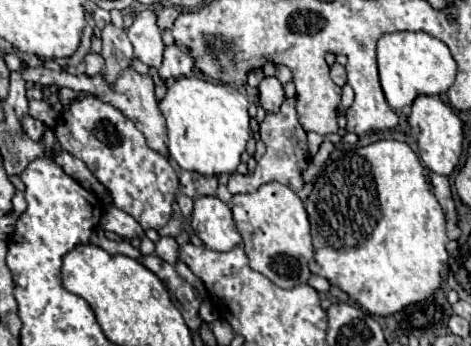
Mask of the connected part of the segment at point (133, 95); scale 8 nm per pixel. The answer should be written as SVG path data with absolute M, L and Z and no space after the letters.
M28 67L22 71L24 80L27 82L34 82L36 85L56 85L56 87L70 87L74 91L82 91L82 93L88 93L100 101L106 101L110 105L114 105L118 111L122 111L130 121L134 121L134 125L144 133L148 145L162 153L162 155L168 155L168 149L166 149L166 123L164 123L164 117L158 109L158 99L154 95L154 81L150 75L140 75L134 71L134 67L126 67L122 71L122 75L114 81L114 83L108 83L104 79L104 73L98 73L98 75L86 75L86 73L78 73L78 75L70 75L70 73L64 73L64 71L52 71L52 69L46 69L46 67Z

